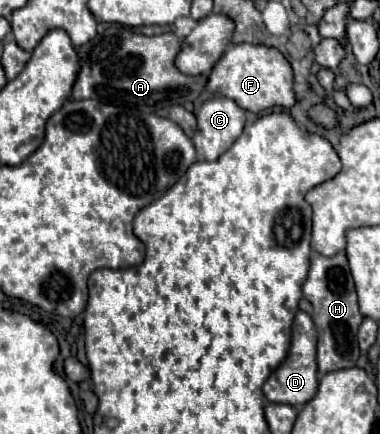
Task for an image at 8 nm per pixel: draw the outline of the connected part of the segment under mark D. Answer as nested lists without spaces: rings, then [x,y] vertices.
[[[298,310],[292,326],[292,346],[286,356],[286,360],[270,374],[270,378],[264,382],[264,396],[268,402],[282,402],[290,406],[302,406],[306,404],[318,390],[318,366],[316,366],[316,328],[312,318]]]

